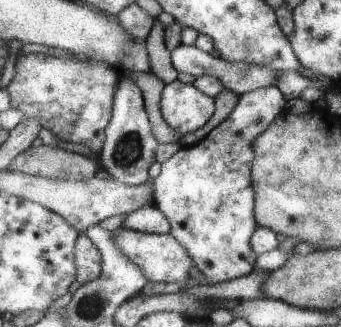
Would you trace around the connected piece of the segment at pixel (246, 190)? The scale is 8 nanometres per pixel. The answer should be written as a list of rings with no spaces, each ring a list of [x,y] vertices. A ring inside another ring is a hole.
[[[269,85],[243,93],[228,117],[194,145],[181,148],[164,163],[154,180],[153,204],[166,214],[171,232],[193,258],[195,267],[204,276],[206,285],[216,285],[253,272],[259,255],[252,247],[252,236],[259,226],[256,219],[256,192],[253,168],[256,157],[255,140],[262,135],[288,105],[279,86]]]

